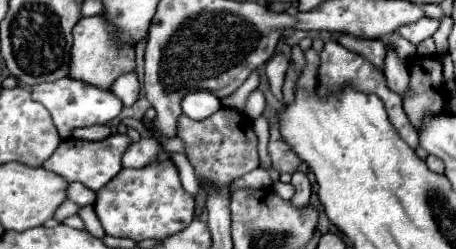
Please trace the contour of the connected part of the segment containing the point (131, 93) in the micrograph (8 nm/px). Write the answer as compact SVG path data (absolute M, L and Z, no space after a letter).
M126 72L118 76L112 84L112 92L122 100L124 106L132 106L138 100L138 92L140 92L140 82L136 72Z

